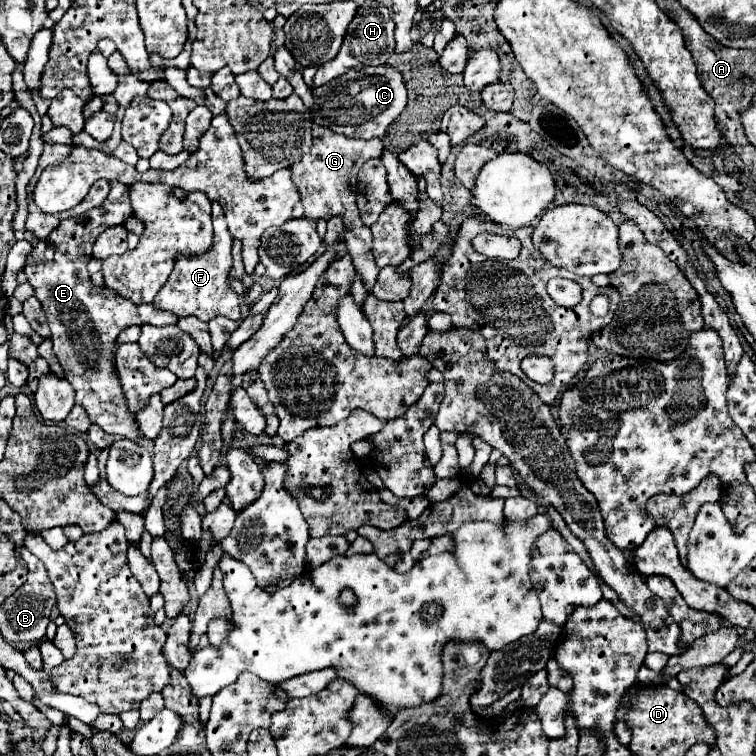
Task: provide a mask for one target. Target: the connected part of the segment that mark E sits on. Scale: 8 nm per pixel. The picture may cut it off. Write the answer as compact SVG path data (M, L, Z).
M112 181L112 189L100 207L60 221L60 225L46 239L38 241L26 259L24 271L46 313L54 353L64 369L64 377L76 391L76 403L82 405L92 423L100 425L106 433L140 441L140 429L136 427L134 415L128 413L128 405L114 369L116 339L120 331L130 325L150 323L156 327L166 327L176 325L178 317L174 313L160 311L154 305L134 305L132 301L116 295L112 289L94 287L86 271L96 237L110 225L122 225L130 215L132 207L128 201L128 187Z

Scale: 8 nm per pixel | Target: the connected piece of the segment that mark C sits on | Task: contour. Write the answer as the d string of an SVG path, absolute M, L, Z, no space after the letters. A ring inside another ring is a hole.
M380 65L364 71L352 69L344 77L336 77L314 91L316 91L312 93L316 99L312 107L314 123L358 139L384 137L390 123L406 107L406 85L402 73L392 65Z

